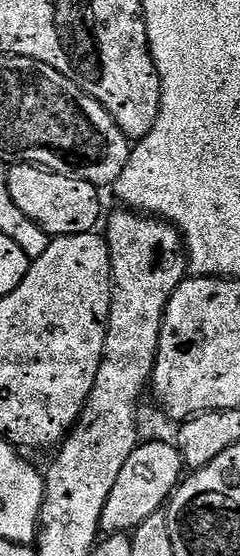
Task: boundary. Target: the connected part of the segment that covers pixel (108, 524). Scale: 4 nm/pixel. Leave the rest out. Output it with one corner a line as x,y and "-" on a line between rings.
151,440
140,443
138,448
129,454
129,462
125,462
117,483
113,485
113,494
105,502
105,510
101,512
100,529
107,534
130,533
149,514
160,511
170,500
175,489
179,487
185,476
183,456
174,443
166,444
163,440

